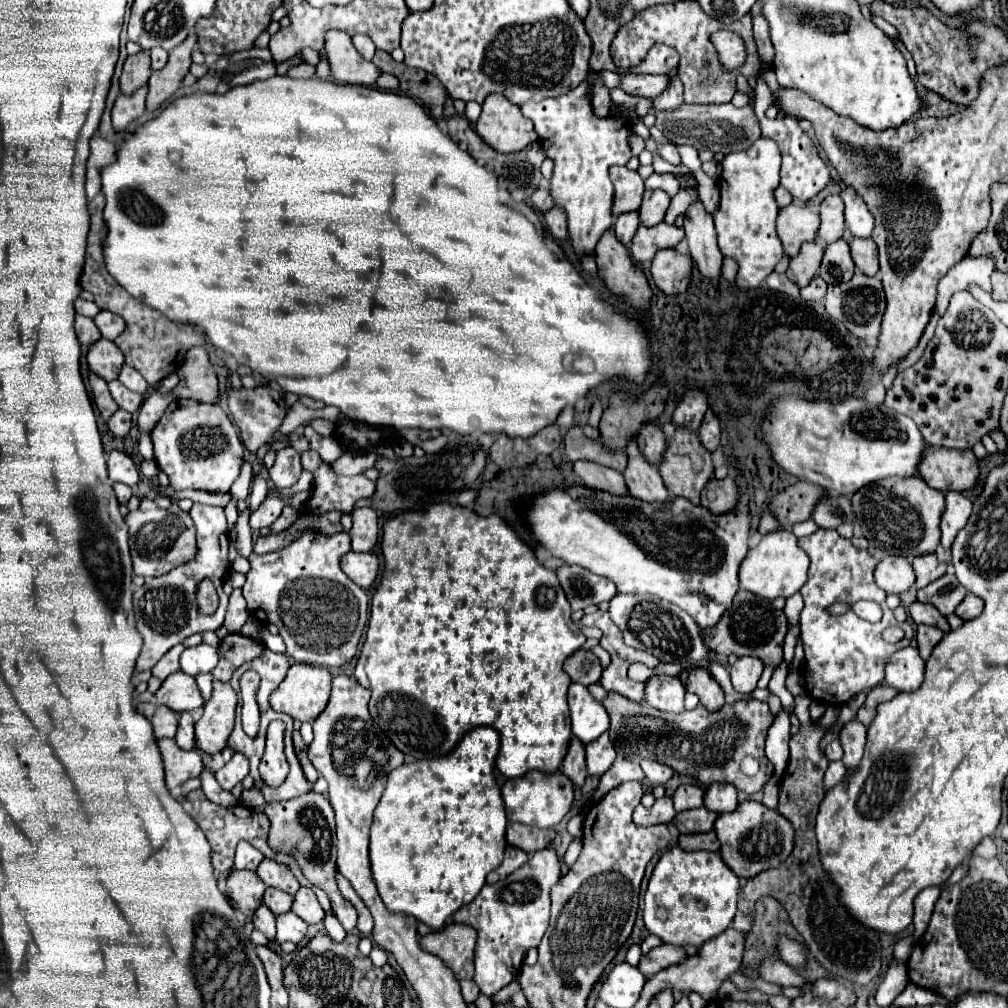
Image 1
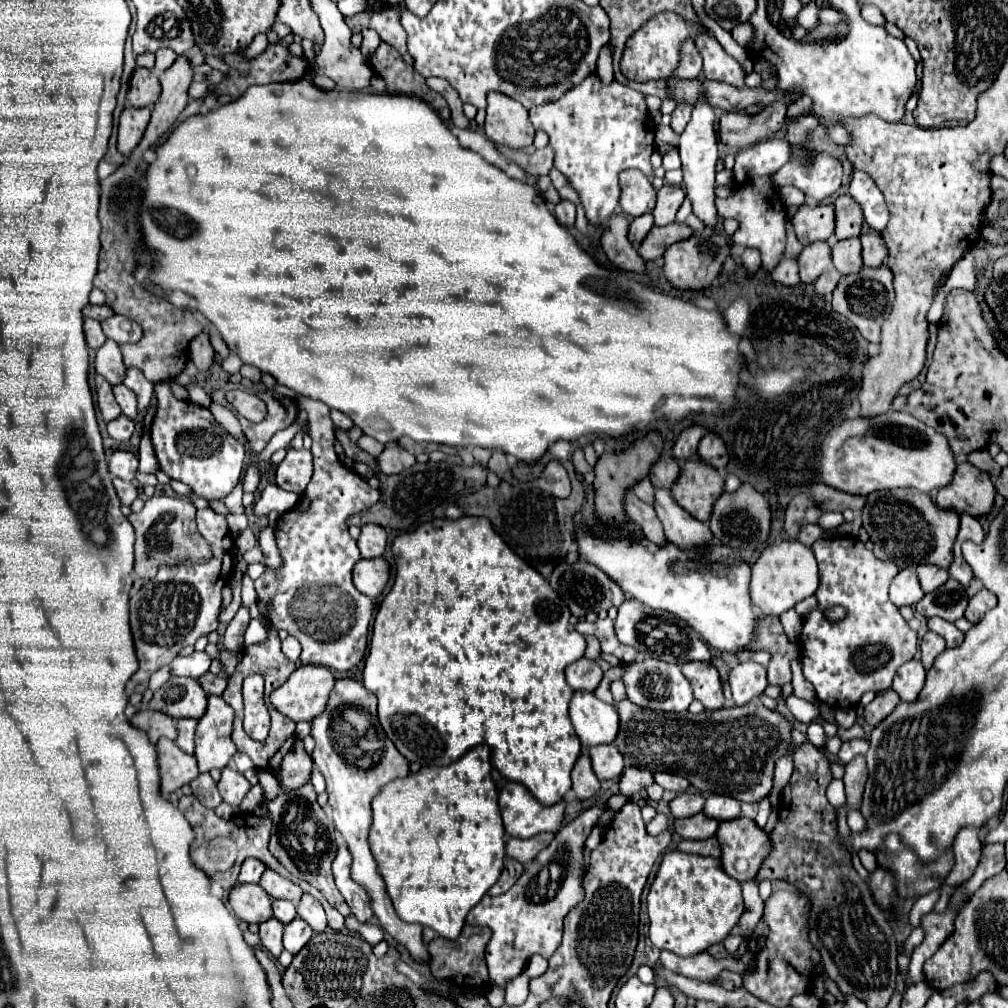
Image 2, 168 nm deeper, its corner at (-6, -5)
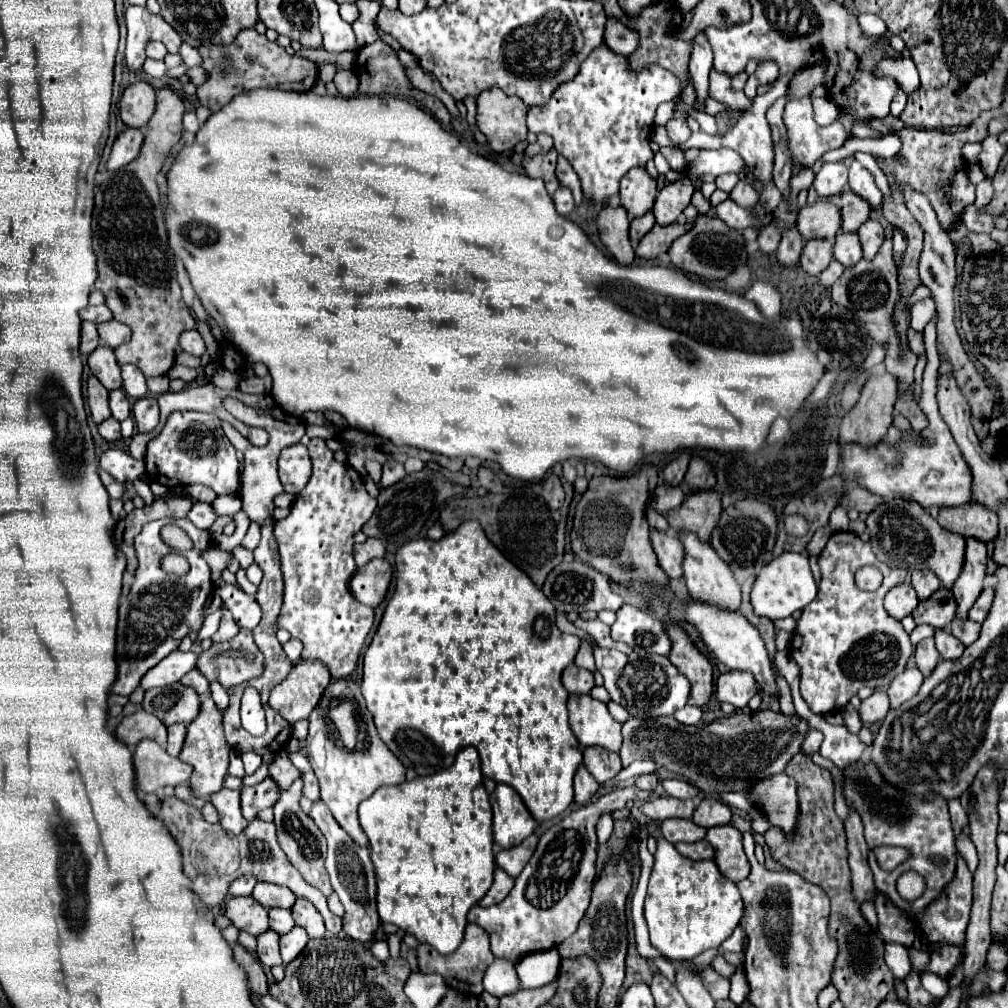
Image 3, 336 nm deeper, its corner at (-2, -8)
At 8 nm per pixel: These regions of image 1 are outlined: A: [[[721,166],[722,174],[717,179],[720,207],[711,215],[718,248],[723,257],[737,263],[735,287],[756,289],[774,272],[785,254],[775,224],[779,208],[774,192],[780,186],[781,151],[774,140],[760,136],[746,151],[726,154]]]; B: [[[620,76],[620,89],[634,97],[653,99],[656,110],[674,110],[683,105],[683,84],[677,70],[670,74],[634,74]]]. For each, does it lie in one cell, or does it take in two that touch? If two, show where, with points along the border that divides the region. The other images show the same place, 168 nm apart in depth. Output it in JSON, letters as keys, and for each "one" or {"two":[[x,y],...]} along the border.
{"A":"one","B":{"two":[[668,74],[668,84],[652,98]]}}

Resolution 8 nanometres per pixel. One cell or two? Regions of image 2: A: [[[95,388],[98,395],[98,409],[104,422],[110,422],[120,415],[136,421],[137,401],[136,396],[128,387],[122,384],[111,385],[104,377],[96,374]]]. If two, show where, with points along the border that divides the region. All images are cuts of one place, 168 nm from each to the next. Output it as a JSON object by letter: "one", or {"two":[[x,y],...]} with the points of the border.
{"A":{"two":[[113,385],[113,396],[120,408],[121,414]]}}

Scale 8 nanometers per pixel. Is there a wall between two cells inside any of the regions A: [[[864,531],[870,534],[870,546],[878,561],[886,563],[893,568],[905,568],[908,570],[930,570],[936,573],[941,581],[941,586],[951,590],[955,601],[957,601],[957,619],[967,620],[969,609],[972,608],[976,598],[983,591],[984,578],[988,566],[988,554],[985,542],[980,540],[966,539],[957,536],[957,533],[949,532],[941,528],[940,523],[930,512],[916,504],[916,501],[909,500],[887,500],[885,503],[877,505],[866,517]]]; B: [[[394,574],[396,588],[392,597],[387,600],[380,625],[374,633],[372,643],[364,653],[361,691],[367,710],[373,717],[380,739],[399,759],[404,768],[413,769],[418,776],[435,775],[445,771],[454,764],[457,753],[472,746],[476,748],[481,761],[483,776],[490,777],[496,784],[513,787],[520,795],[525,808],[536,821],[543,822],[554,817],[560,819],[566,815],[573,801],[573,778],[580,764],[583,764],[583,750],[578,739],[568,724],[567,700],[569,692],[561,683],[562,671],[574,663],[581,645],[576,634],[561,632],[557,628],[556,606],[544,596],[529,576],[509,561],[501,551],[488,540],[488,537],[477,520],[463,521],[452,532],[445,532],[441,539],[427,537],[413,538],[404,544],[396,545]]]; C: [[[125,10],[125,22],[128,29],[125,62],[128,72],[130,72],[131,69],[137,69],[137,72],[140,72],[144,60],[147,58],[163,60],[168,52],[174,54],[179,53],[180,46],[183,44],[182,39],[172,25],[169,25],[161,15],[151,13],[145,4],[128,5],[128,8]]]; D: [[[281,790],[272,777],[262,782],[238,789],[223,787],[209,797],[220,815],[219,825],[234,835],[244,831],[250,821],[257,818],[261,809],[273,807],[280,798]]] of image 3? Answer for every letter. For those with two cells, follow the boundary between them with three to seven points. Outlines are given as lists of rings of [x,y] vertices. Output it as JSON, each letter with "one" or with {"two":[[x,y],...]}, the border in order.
{"A":{"two":[[966,539],[964,541],[962,567],[950,587],[951,589]]},"B":"one","C":{"two":[[169,51],[160,41],[152,40],[145,47],[147,57]]},"D":{"two":[[239,790],[240,812],[248,822]]}}

